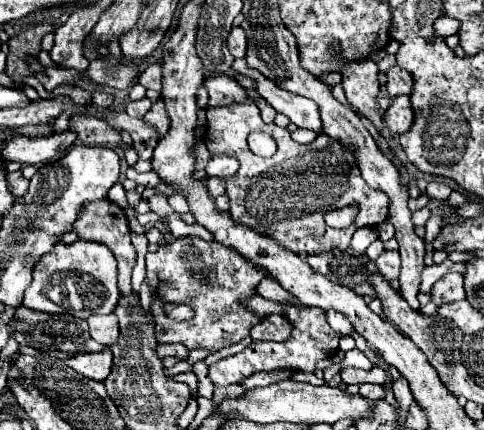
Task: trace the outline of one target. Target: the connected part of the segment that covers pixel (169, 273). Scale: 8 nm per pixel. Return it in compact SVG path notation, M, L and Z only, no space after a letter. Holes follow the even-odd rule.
M185 236L167 242L157 252L147 254L145 282L153 292L151 312L157 322L157 340L181 342L187 348L207 348L211 354L241 342L249 330L261 320L249 312L241 300L257 294L257 284L263 274L247 264L241 254L221 246L219 242L205 242L199 236ZM165 304L185 304L195 312L191 320L171 320L165 314Z

